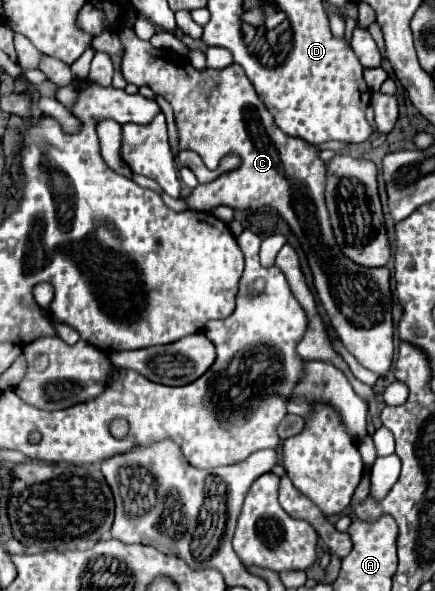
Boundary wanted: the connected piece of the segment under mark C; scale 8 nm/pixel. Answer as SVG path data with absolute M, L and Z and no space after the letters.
M122 30L120 40L124 44L124 56L122 56L122 74L128 84L144 84L152 88L156 94L164 96L172 110L174 110L174 120L178 128L178 150L194 150L208 169L218 168L220 160L226 154L238 154L242 158L242 166L238 170L232 170L228 174L222 174L210 184L199 184L188 202L190 210L200 210L200 212L212 212L216 206L230 206L234 210L244 210L244 208L262 208L270 206L280 212L280 216L288 222L296 238L300 240L310 270L314 274L314 288L320 296L320 302L330 318L330 324L334 326L338 338L346 346L346 350L362 364L364 368L376 372L376 374L386 374L392 364L394 356L394 326L392 326L392 294L390 294L390 272L388 268L362 268L350 262L340 248L336 246L332 226L328 220L328 210L324 202L324 186L326 186L326 166L318 158L318 150L312 144L306 144L304 140L290 138L288 134L282 134L278 126L274 126L272 114L266 110L262 100L258 98L252 82L246 78L242 66L232 64L224 70L194 70L190 66L190 60L182 54L164 54L164 50L156 50L150 42L140 40L134 30Z

